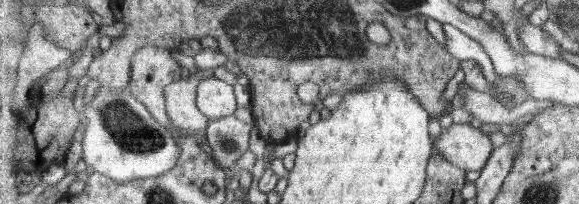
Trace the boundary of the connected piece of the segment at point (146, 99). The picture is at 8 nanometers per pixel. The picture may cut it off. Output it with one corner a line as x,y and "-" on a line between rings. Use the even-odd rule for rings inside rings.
146,46
132,58
130,89
136,99
147,106
147,110
164,126
177,131
166,114
166,85
181,80
182,65
174,58
170,49

